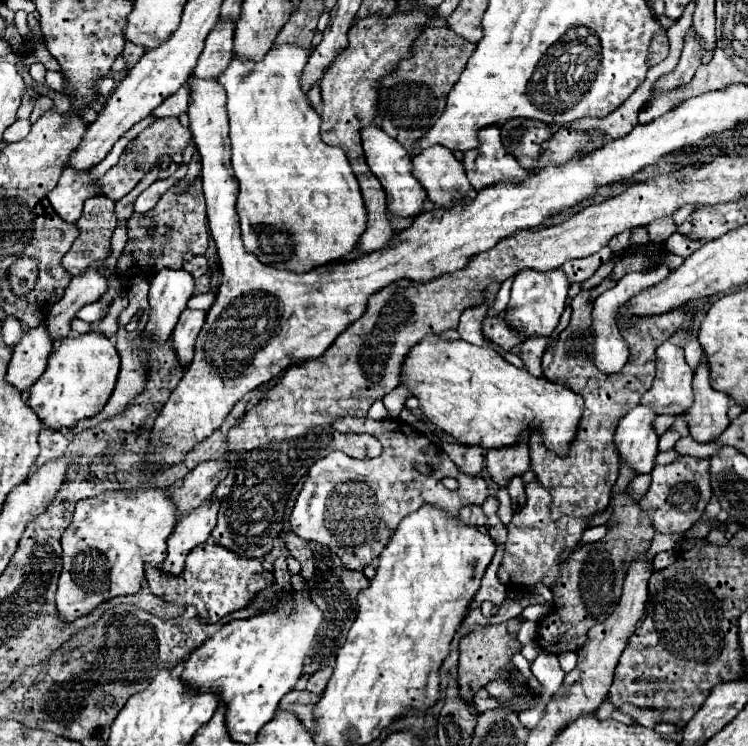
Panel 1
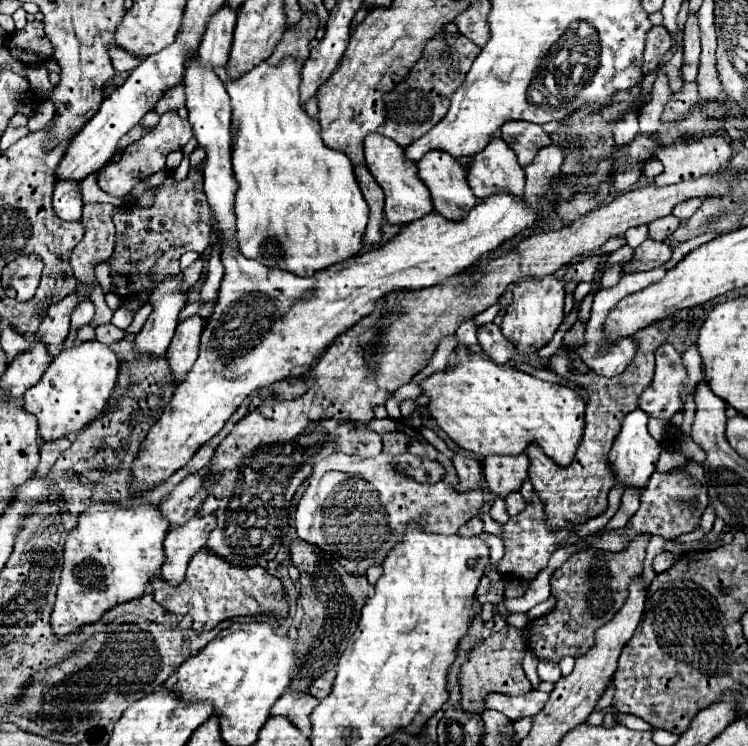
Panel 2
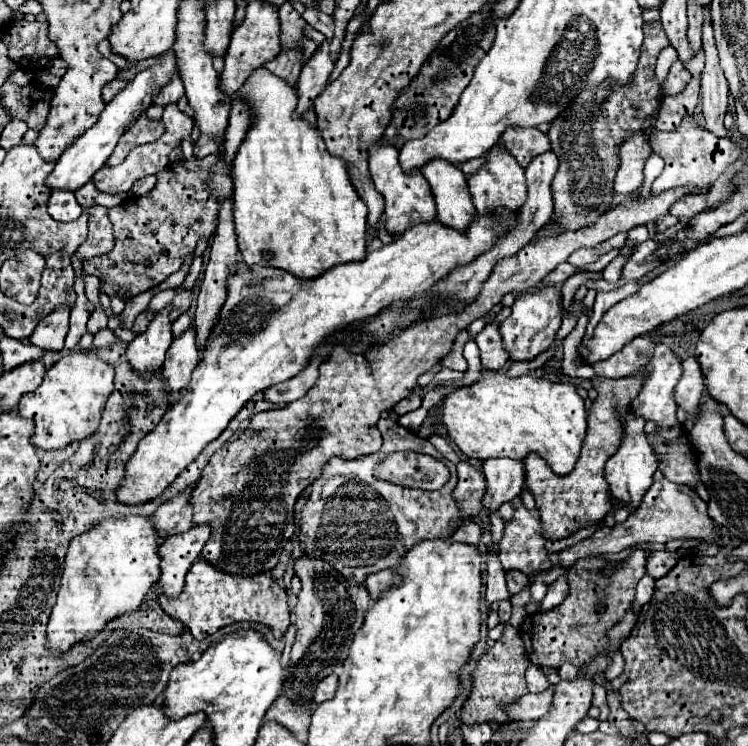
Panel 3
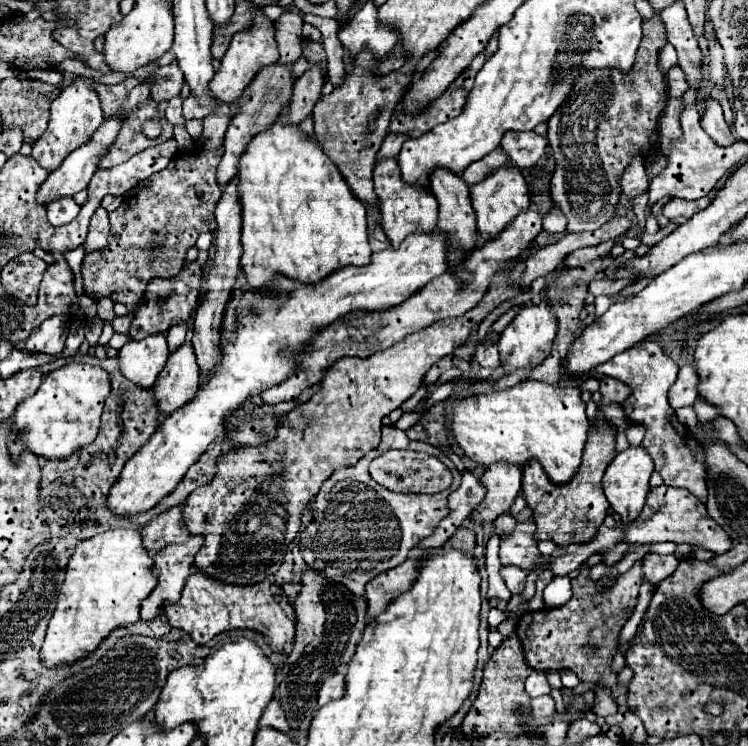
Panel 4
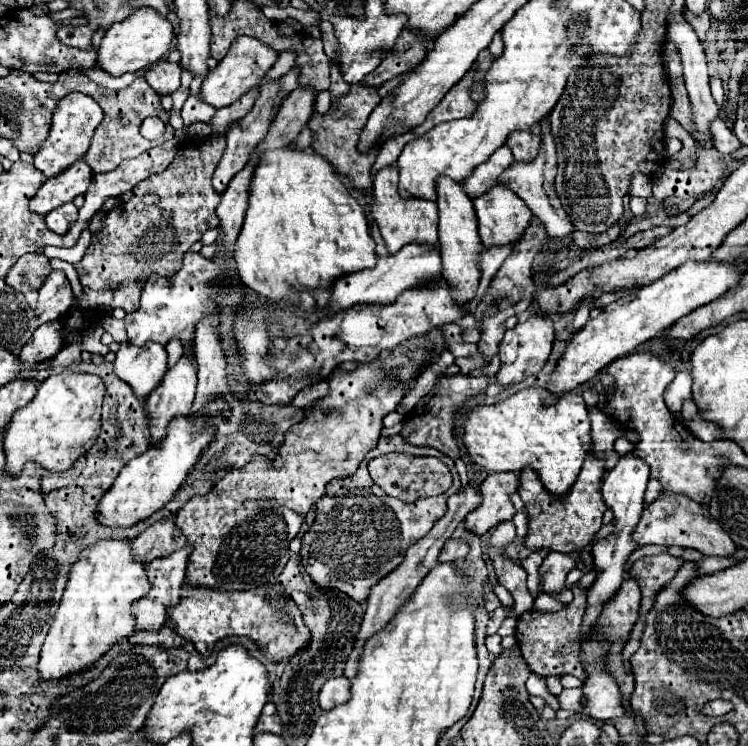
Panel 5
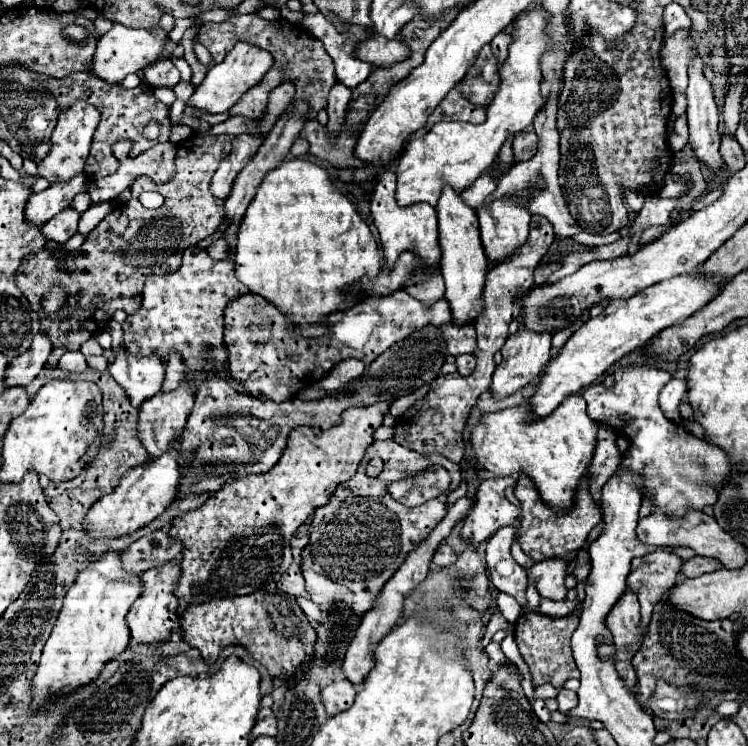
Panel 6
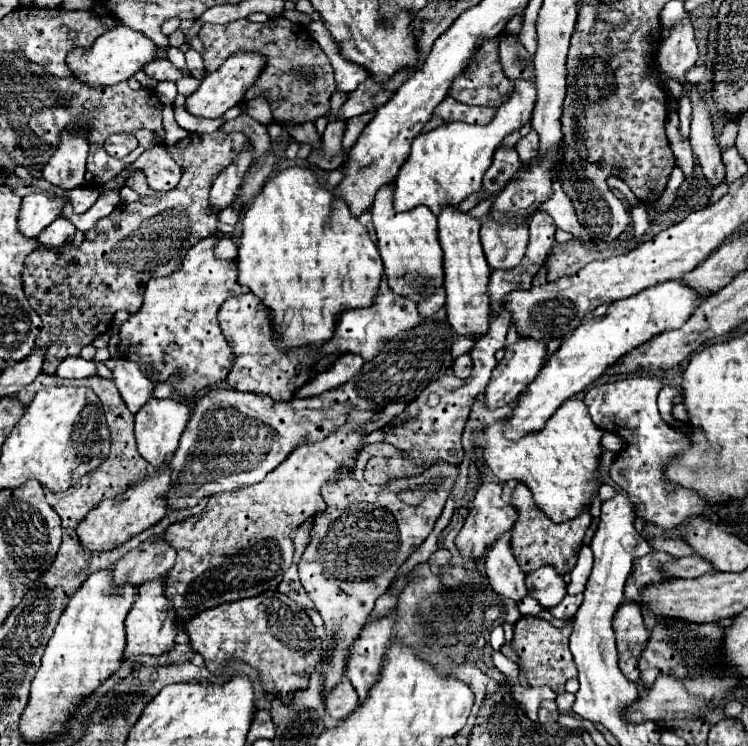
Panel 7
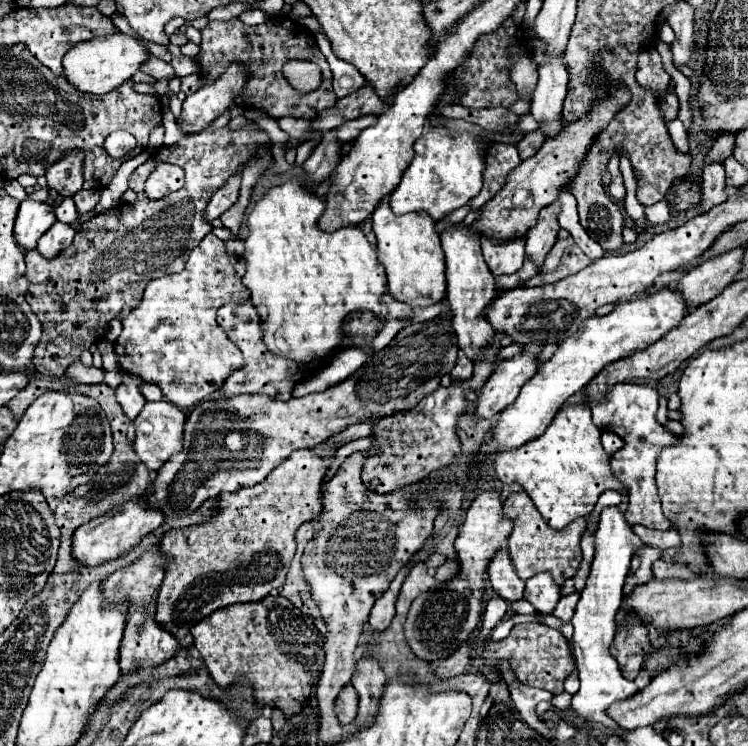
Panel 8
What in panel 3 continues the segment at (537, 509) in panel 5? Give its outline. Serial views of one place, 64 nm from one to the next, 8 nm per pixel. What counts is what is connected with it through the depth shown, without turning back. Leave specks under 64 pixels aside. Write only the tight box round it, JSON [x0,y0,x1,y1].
[524,376,642,540]

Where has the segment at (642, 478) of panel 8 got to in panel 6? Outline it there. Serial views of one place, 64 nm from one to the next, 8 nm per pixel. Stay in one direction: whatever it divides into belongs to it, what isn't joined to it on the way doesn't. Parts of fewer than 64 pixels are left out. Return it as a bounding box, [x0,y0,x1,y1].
[582,366,730,518]

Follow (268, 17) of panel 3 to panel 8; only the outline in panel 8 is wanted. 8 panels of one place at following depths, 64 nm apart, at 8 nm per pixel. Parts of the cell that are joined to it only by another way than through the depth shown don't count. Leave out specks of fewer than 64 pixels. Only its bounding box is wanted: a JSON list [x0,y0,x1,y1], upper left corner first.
[176,64,246,134]

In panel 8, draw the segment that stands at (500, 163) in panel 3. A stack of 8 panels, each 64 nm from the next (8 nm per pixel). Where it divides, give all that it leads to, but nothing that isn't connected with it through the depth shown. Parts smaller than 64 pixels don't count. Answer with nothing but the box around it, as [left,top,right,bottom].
[482,236,524,276]

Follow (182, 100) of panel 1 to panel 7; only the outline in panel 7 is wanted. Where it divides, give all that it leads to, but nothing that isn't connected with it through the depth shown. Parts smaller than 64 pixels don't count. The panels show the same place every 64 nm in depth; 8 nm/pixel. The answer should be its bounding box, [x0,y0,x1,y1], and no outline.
[142,58,182,82]

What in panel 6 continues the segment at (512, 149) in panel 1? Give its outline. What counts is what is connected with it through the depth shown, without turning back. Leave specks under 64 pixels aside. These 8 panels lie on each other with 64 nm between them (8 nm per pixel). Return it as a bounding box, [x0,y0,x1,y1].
[512,132,538,162]

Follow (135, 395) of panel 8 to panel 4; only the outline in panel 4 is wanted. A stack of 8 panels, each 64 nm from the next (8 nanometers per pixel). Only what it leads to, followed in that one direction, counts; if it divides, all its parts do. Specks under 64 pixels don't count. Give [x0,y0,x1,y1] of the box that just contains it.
[118,334,168,388]

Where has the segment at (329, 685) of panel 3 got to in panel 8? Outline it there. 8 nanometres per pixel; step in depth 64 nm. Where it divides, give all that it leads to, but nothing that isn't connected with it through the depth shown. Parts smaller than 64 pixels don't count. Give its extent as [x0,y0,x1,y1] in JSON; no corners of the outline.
[334,686,358,724]

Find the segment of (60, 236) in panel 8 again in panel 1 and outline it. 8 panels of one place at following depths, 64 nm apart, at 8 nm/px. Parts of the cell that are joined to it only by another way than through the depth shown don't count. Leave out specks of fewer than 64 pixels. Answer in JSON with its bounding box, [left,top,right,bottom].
[48,168,102,222]

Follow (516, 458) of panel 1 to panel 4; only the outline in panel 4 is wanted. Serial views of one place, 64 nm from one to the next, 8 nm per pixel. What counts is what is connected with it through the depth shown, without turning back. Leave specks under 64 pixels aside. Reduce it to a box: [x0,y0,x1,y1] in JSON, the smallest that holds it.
[470,464,522,524]

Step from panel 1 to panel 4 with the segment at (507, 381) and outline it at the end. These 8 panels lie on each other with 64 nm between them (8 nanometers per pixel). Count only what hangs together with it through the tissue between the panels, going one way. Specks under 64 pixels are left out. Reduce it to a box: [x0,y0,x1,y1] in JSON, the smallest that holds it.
[452,380,590,484]

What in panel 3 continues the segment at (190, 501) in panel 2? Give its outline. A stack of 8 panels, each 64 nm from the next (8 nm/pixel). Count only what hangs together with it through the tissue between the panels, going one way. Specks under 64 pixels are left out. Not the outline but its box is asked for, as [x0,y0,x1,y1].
[154,488,192,542]

